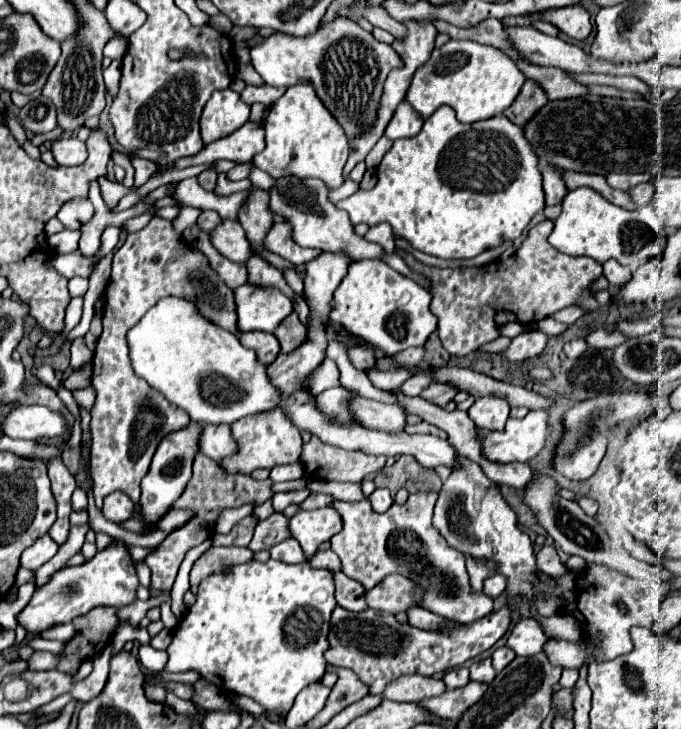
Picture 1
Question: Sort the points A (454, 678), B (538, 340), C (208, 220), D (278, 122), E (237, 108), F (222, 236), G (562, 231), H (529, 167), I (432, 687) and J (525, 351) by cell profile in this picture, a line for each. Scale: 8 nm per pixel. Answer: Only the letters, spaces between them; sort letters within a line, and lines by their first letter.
A
B J
C
D
E
F
G
H
I

